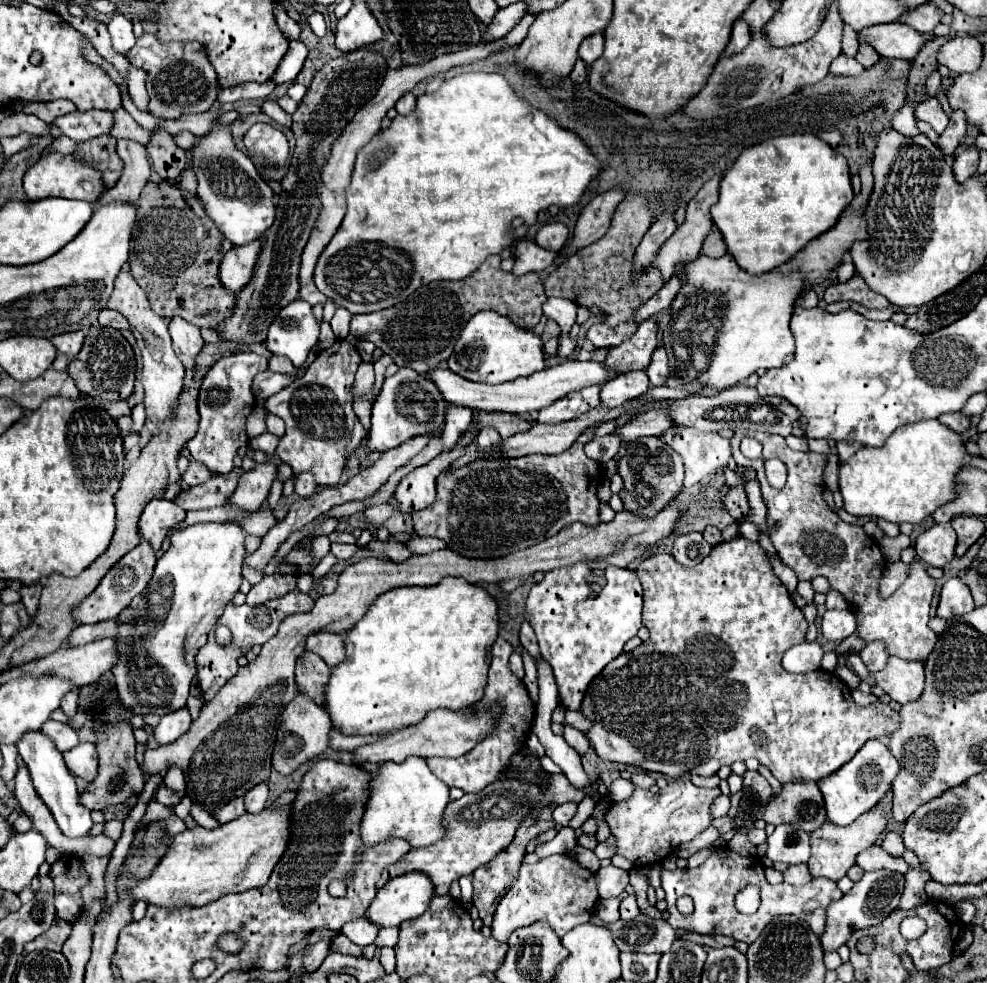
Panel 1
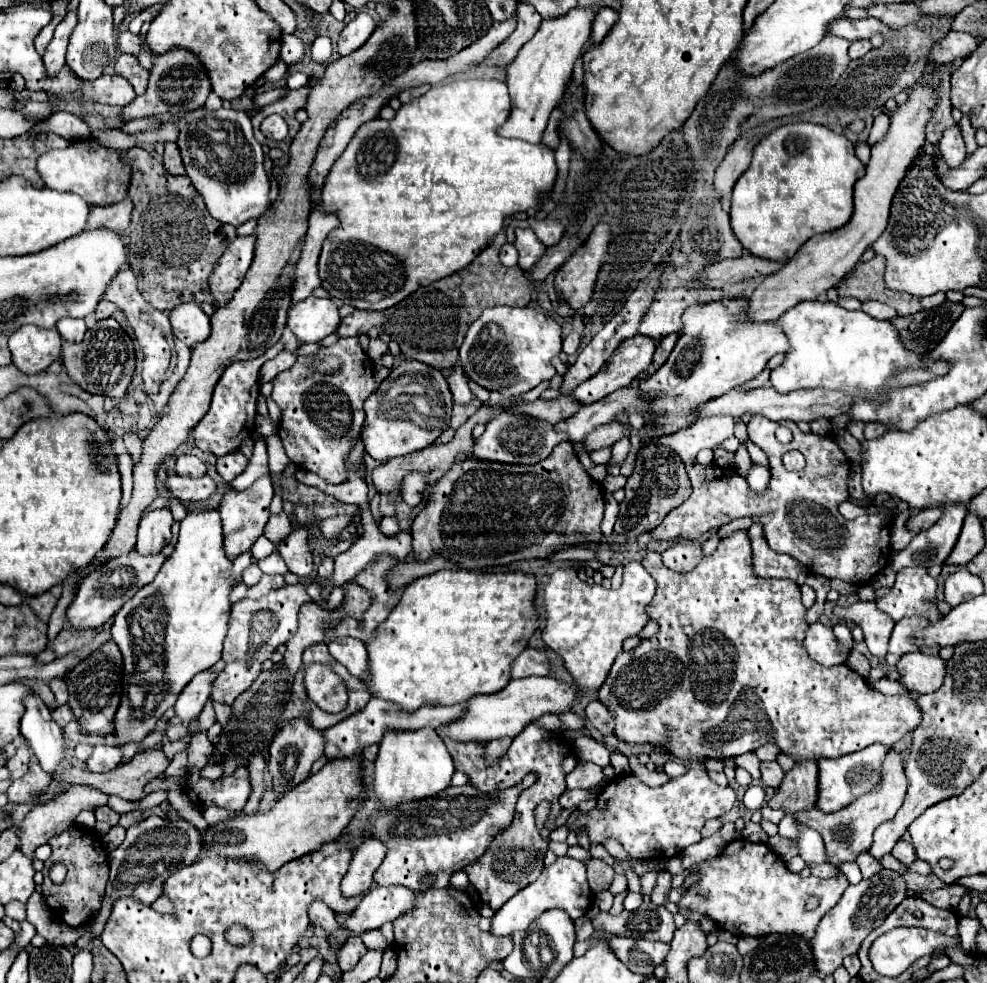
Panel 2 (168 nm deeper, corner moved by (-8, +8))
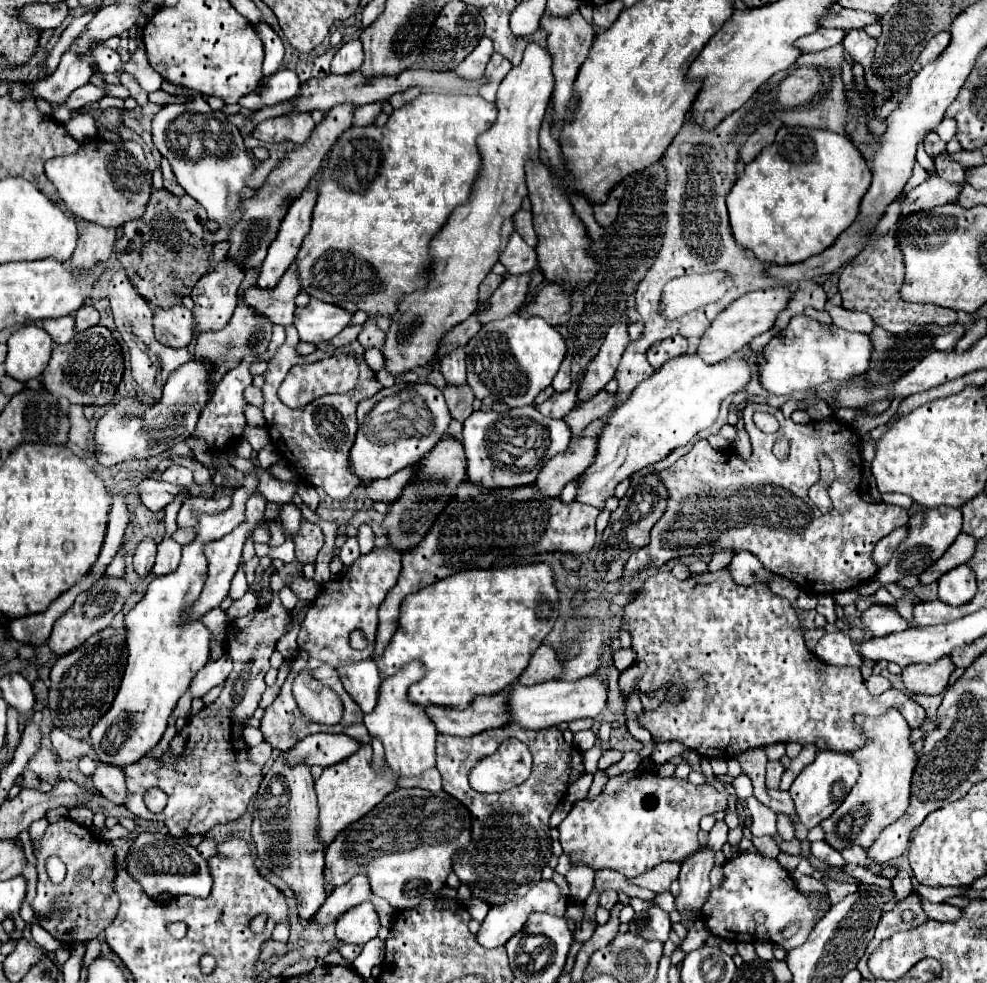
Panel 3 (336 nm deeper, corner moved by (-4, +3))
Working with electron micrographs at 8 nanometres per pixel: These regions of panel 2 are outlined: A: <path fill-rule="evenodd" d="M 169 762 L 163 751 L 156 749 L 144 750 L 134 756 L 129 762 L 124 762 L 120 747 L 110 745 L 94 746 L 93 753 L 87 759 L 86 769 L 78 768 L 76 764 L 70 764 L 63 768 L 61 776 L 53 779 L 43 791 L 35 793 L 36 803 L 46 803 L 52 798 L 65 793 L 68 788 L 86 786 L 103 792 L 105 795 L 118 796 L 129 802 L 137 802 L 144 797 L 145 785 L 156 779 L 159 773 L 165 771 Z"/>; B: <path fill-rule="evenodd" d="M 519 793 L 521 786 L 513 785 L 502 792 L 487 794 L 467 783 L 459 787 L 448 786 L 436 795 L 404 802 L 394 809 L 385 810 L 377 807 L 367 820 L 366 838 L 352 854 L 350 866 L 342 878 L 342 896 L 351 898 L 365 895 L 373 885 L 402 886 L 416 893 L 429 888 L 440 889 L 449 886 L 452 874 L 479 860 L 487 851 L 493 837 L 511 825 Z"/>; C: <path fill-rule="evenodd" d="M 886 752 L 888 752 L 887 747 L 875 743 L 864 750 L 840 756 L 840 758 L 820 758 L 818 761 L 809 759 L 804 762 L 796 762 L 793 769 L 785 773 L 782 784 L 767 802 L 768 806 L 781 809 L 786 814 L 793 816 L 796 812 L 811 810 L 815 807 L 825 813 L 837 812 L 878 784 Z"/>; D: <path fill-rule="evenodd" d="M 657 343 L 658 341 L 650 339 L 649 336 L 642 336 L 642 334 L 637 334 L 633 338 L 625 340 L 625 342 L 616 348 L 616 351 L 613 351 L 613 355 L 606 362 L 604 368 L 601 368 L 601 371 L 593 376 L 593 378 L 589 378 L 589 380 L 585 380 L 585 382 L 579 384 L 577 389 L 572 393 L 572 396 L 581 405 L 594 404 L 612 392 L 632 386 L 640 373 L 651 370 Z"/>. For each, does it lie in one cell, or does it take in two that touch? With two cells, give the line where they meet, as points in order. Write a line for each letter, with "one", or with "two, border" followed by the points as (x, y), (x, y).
A: two, border (124, 762), (107, 772), (93, 772), (86, 769)
B: two, border (366, 837), (374, 836), (386, 847), (384, 856), (373, 875), (374, 884)
C: two, border (817, 761), (817, 784), (816, 806)
D: one

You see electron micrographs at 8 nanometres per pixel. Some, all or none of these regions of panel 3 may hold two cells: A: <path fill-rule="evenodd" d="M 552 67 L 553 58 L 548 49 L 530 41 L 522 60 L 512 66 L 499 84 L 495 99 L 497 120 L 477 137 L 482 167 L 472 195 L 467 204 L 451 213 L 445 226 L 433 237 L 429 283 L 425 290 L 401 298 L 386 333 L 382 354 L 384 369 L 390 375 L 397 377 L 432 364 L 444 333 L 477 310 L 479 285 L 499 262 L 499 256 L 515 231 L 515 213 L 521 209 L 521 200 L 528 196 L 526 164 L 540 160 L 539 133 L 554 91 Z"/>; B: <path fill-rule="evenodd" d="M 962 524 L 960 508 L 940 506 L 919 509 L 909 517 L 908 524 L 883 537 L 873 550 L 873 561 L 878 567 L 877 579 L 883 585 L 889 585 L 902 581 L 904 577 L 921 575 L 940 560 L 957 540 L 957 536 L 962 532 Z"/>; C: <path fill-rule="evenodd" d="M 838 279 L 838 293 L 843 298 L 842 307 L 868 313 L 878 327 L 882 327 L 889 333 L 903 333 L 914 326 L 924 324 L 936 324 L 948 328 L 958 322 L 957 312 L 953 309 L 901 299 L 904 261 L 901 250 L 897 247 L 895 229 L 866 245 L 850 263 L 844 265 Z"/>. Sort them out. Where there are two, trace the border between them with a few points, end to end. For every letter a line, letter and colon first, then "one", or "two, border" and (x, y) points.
A: one
B: two, border (908, 524), (908, 535), (892, 552), (889, 560), (882, 567), (878, 568)
C: one

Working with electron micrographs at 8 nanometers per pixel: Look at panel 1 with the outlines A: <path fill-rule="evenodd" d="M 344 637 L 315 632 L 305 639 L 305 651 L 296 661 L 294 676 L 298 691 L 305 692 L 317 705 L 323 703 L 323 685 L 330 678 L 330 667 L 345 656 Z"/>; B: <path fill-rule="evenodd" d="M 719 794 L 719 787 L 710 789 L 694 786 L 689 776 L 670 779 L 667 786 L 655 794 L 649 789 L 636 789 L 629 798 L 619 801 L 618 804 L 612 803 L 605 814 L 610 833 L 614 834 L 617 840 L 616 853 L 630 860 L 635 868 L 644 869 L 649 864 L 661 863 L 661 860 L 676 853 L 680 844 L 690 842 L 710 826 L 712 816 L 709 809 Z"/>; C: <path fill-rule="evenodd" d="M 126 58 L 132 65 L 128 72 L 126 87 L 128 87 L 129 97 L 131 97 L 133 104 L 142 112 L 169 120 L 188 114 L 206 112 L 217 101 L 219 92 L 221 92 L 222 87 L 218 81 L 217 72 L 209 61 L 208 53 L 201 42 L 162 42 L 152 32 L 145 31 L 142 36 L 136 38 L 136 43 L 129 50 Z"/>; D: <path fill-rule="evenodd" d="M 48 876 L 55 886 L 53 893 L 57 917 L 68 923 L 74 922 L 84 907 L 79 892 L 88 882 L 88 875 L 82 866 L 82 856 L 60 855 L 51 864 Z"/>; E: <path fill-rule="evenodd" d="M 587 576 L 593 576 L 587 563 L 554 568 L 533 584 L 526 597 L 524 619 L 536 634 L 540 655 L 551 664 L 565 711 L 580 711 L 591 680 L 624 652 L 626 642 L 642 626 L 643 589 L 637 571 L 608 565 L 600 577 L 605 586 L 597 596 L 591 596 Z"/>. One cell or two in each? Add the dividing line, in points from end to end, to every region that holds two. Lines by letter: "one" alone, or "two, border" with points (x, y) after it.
A: two, border (305, 651), (314, 651), (329, 667)
B: one
C: two, border (132, 67), (138, 67), (146, 74), (145, 86), (149, 94), (148, 111)
D: one
E: one

